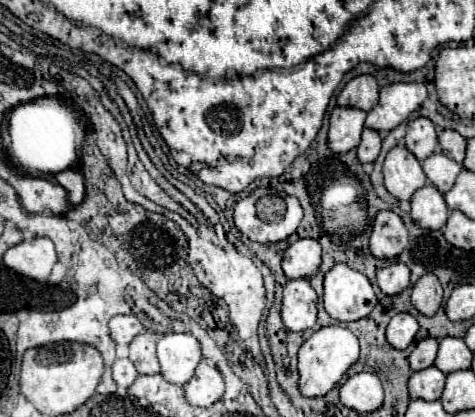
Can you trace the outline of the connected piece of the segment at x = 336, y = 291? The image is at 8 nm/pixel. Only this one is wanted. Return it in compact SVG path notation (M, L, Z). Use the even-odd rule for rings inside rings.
M336 264L326 272L322 300L328 316L338 322L366 318L376 306L376 294L368 278L346 264Z

